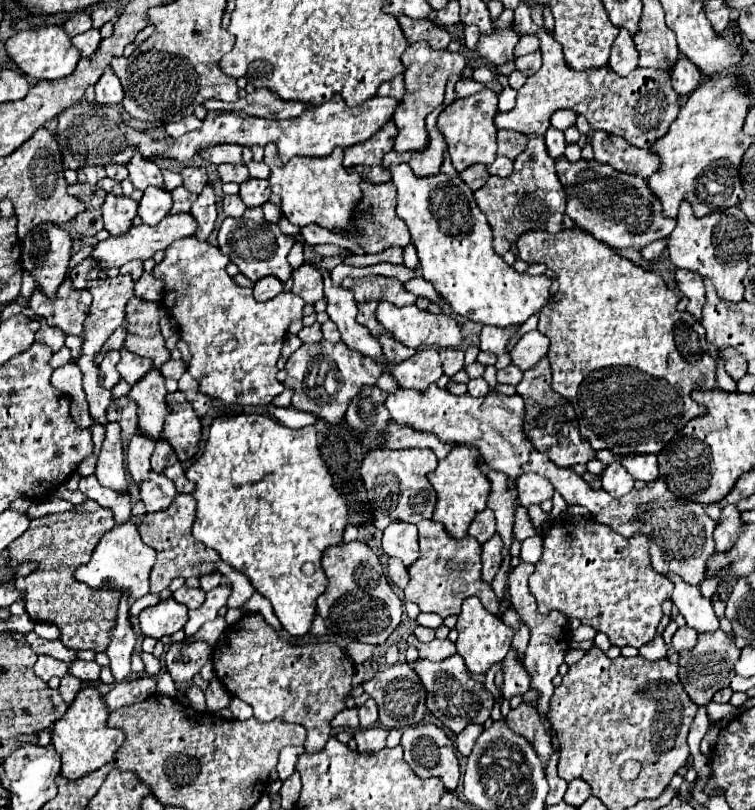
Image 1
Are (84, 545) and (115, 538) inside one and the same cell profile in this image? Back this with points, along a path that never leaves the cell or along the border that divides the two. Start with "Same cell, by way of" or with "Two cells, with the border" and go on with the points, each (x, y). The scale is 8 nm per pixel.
Two cells, with the border (115, 525), (100, 539), (90, 562), (76, 569), (75, 578), (82, 583), (86, 583), (93, 590), (112, 588), (113, 590), (118, 590), (123, 596)

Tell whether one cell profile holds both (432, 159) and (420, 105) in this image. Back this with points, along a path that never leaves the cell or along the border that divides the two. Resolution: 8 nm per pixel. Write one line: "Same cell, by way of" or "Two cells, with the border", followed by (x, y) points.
Two cells, with the border (393, 150), (397, 151), (398, 153), (422, 152), (427, 150), (429, 145), (429, 133), (426, 127), (426, 119), (429, 118), (429, 116), (434, 115)

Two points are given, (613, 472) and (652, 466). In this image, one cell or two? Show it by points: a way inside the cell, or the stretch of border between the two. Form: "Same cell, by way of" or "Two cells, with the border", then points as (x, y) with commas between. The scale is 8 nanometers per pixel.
Two cells, with the border (618, 459), (622, 462), (622, 465), (628, 470), (628, 473), (630, 473), (630, 475), (632, 475), (632, 477), (634, 477), (635, 480)

